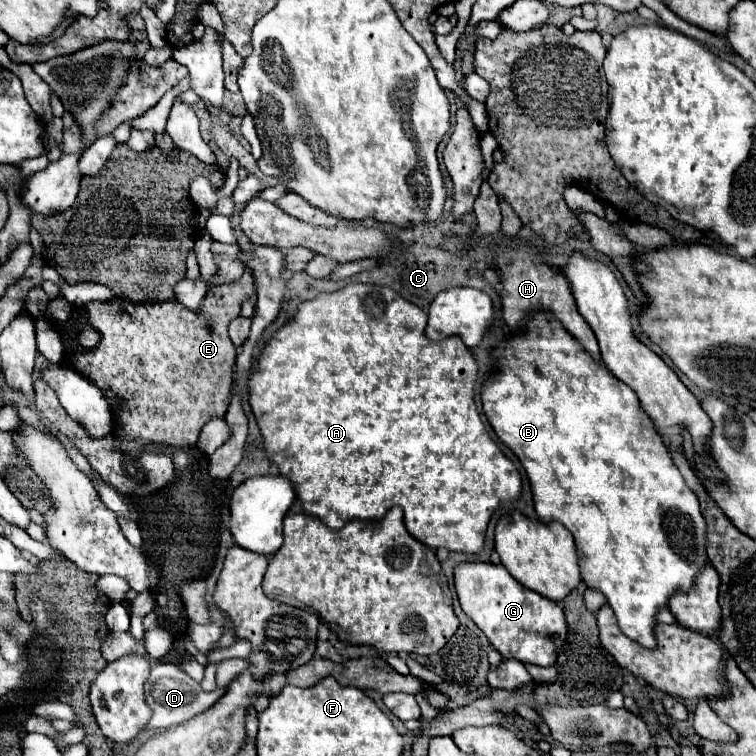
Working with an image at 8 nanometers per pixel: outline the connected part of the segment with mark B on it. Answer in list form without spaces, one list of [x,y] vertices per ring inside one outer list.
[[[534,312],[530,314],[530,318],[526,318],[524,326],[520,332],[512,334],[512,338],[500,342],[494,350],[492,350],[492,358],[496,360],[496,372],[492,376],[486,378],[486,382],[482,384],[482,406],[484,406],[484,414],[490,422],[490,426],[494,428],[496,436],[500,438],[500,442],[504,442],[522,462],[530,484],[532,484],[532,494],[534,494],[534,506],[536,506],[536,514],[538,518],[542,518],[544,522],[550,520],[558,520],[562,522],[574,536],[574,544],[576,544],[576,552],[580,558],[580,572],[582,572],[582,580],[586,582],[588,588],[594,588],[598,592],[602,592],[608,598],[608,604],[612,606],[618,624],[622,628],[622,632],[632,638],[634,642],[639,643],[648,649],[656,647],[656,639],[654,637],[654,624],[656,624],[656,612],[668,604],[670,596],[676,590],[690,590],[694,584],[694,576],[700,572],[700,568],[708,562],[706,558],[706,522],[700,514],[700,506],[696,500],[696,494],[686,486],[684,478],[680,476],[680,470],[674,466],[670,454],[666,452],[662,440],[658,434],[654,434],[654,428],[650,424],[650,420],[642,414],[640,410],[640,402],[638,396],[632,392],[632,388],[628,388],[624,382],[620,382],[616,376],[610,374],[610,370],[602,364],[602,362],[594,362],[594,358],[590,358],[590,354],[586,354],[586,350],[582,350],[582,344],[578,340],[574,340],[570,334],[566,334],[564,326],[560,326],[560,322],[556,318],[552,318],[548,312]]]

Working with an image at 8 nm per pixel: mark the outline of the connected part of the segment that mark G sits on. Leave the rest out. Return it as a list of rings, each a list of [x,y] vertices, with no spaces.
[[[462,562],[454,568],[454,586],[462,610],[488,636],[504,658],[518,658],[536,666],[552,666],[566,640],[566,618],[554,600],[528,590],[502,564]]]

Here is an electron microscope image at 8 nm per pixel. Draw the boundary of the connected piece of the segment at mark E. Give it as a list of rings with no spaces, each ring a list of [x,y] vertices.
[[[232,282],[212,286],[196,312],[188,310],[178,300],[132,302],[128,298],[112,298],[106,302],[92,300],[86,304],[88,324],[100,332],[100,344],[94,350],[74,346],[72,366],[108,398],[110,410],[116,418],[114,440],[118,450],[140,456],[142,448],[148,444],[194,446],[202,426],[212,418],[222,418],[226,414],[230,404],[232,368],[236,362],[236,350],[228,338],[228,324],[240,316],[242,302],[252,296],[254,286],[250,282]]]

